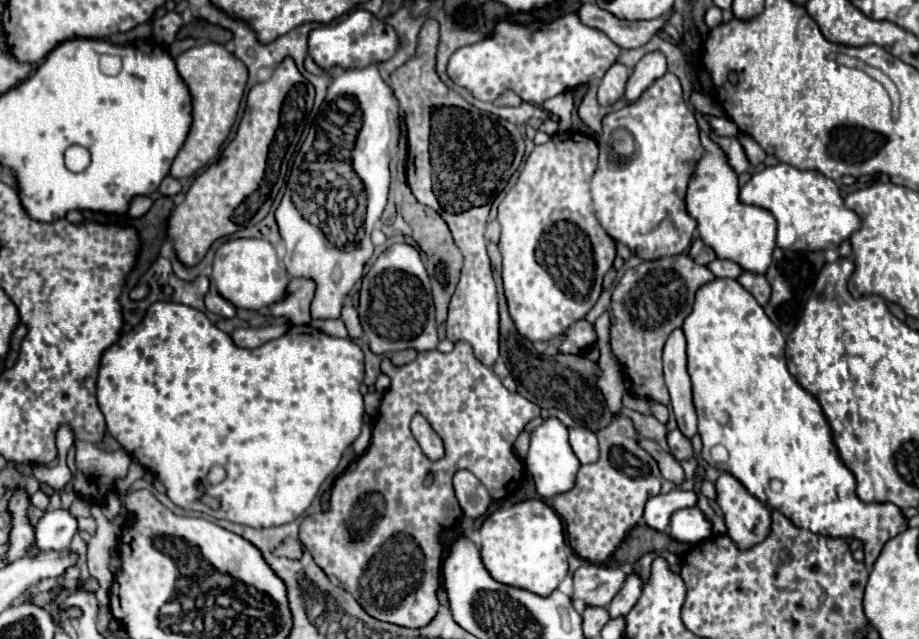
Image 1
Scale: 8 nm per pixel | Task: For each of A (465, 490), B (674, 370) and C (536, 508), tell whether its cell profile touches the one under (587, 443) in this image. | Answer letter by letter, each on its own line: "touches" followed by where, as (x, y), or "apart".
A: apart
B: apart
C: apart

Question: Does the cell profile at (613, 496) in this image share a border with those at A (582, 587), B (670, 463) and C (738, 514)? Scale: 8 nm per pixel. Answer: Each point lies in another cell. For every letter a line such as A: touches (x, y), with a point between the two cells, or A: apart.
A: touches (598, 563)
B: touches (653, 458)
C: apart

